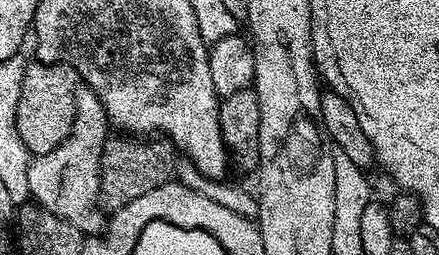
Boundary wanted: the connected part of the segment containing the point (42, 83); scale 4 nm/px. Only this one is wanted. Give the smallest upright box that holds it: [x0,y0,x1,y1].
[16,62,82,157]

